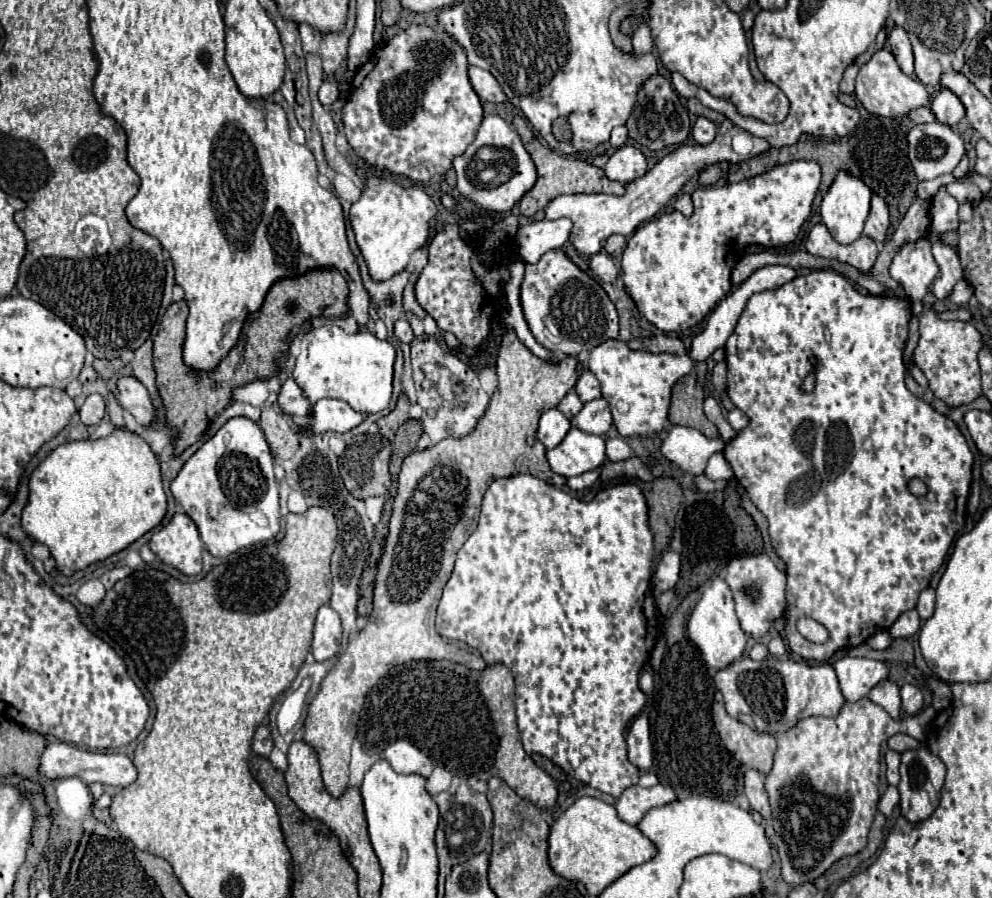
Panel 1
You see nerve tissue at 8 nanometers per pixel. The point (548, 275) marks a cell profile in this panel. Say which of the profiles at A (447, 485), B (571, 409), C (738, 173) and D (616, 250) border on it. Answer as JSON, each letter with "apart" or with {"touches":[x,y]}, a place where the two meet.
{"A":{"touches":[568,355]},"B":"apart","C":"apart","D":"apart"}

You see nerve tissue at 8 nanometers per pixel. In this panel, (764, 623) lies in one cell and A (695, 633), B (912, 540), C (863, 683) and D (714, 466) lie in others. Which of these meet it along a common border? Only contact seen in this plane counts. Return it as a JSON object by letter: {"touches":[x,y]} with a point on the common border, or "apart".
{"A":{"touches":[734,608]},"B":{"touches":[785,592]},"C":"apart","D":"apart"}

